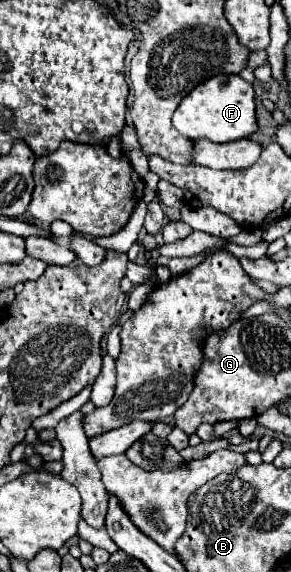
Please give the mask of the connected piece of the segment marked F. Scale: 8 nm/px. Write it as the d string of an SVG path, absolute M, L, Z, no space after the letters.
M235 74L209 78L181 100L179 108L173 114L173 126L189 140L207 138L211 142L223 144L249 138L257 130L253 86Z

